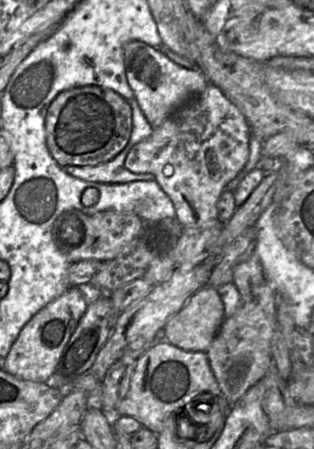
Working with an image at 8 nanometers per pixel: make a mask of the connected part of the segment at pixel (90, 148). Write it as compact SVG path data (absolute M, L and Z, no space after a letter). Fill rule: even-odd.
M73 88L60 93L51 103L45 129L48 150L60 167L97 166L112 160L127 145L132 132L132 109L111 89Z

